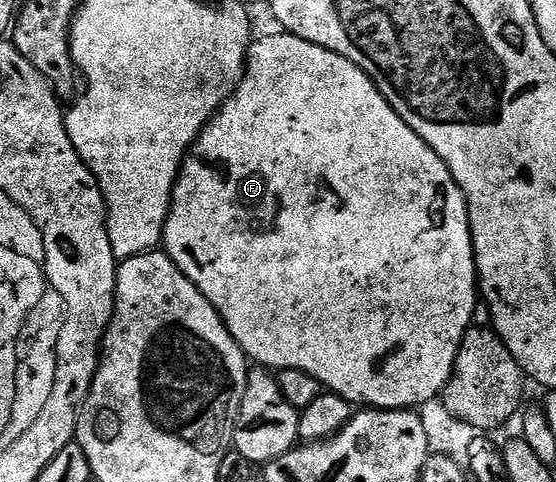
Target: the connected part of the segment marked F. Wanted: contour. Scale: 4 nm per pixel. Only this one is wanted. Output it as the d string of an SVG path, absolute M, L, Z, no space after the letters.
M277 33L278 35L266 35L263 39L255 38L251 42L246 57L246 71L238 82L238 87L232 94L230 100L214 114L214 118L207 123L206 128L198 135L186 158L182 160L182 167L178 170L178 179L174 182L174 192L170 195L170 212L164 225L161 246L164 248L170 260L176 264L195 285L200 289L202 296L217 309L226 328L230 330L230 336L241 345L243 351L255 364L266 369L296 369L316 377L323 388L331 395L344 397L344 401L353 403L362 409L373 409L375 411L405 411L407 409L418 409L421 403L430 403L441 396L446 388L450 375L454 372L454 362L458 356L458 350L462 344L463 337L470 330L474 320L474 310L480 307L480 292L478 290L478 270L474 264L474 246L470 236L470 218L466 212L466 198L462 190L456 185L452 173L440 161L440 157L424 142L418 134L408 126L403 119L388 105L388 101L378 92L378 87L368 78L363 71L348 57L340 57L340 53L332 53L312 41L304 41L300 37L289 33Z

